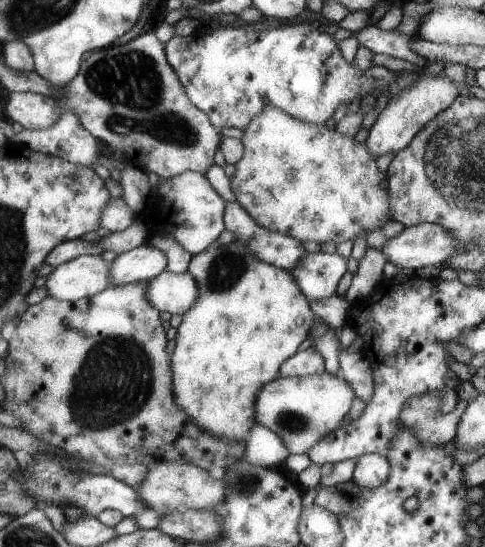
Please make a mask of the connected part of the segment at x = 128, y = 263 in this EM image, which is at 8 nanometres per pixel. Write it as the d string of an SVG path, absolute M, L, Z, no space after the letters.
M149 243L119 254L112 262L112 286L151 281L165 271L167 257L163 251Z

